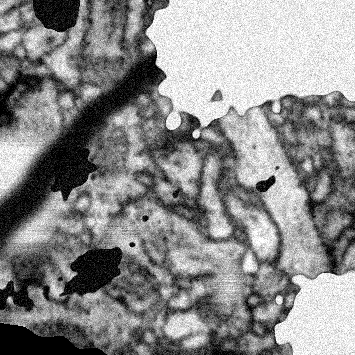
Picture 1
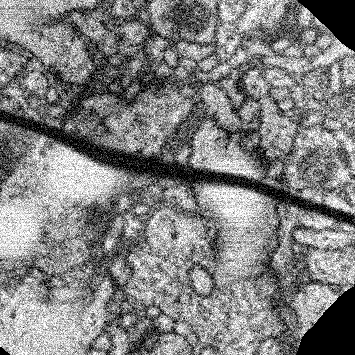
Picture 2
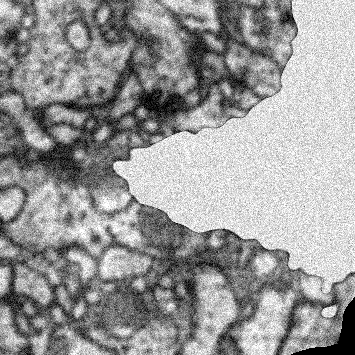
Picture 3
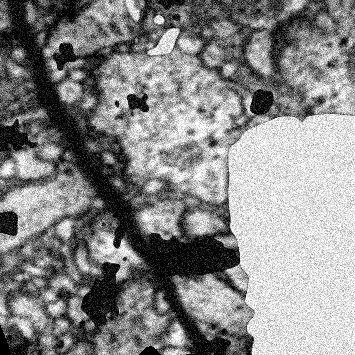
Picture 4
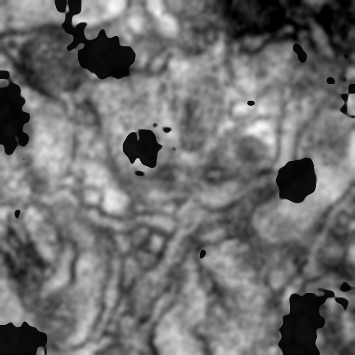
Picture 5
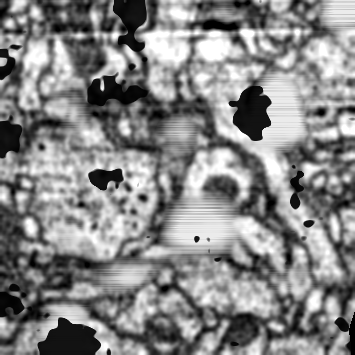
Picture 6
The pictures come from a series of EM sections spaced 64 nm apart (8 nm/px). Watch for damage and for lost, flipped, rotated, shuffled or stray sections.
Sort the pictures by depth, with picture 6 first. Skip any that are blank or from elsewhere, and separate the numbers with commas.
6, 4, 1, 5, 3, 2

